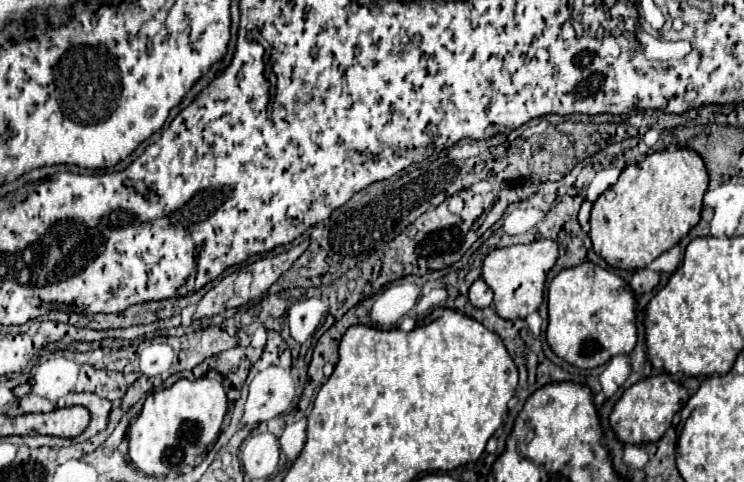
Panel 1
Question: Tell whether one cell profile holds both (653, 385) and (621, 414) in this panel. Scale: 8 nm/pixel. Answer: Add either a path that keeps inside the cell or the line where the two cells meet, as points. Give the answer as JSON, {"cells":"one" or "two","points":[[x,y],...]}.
{"cells":"one","points":[[632,394]]}

